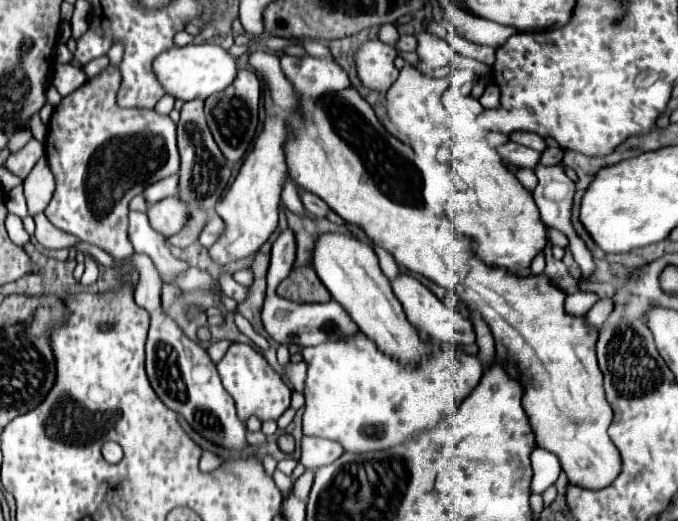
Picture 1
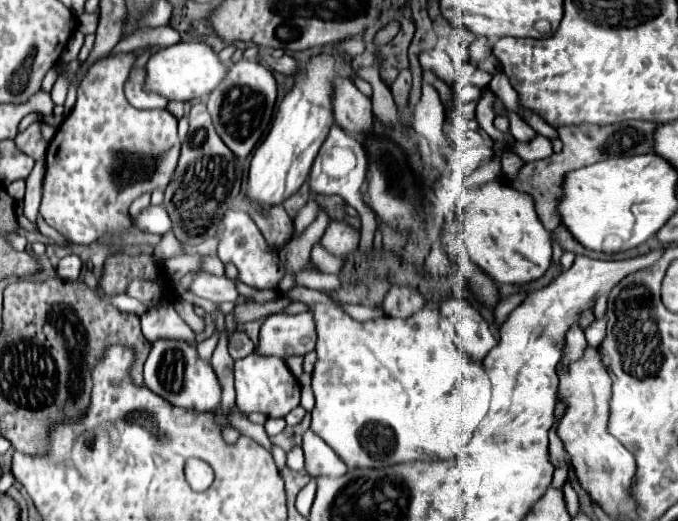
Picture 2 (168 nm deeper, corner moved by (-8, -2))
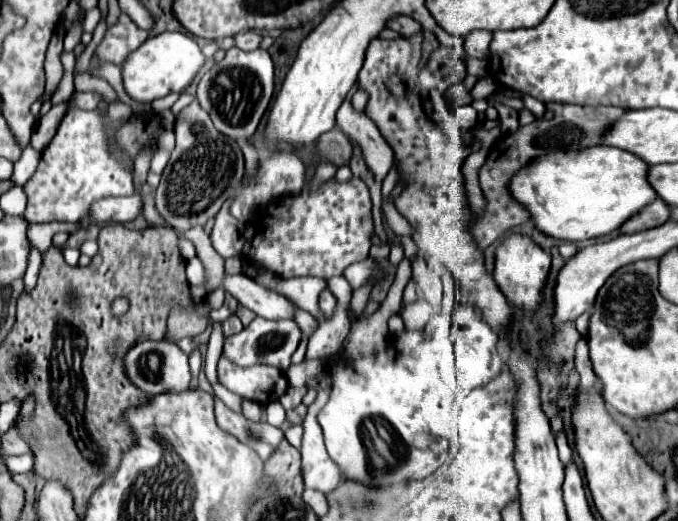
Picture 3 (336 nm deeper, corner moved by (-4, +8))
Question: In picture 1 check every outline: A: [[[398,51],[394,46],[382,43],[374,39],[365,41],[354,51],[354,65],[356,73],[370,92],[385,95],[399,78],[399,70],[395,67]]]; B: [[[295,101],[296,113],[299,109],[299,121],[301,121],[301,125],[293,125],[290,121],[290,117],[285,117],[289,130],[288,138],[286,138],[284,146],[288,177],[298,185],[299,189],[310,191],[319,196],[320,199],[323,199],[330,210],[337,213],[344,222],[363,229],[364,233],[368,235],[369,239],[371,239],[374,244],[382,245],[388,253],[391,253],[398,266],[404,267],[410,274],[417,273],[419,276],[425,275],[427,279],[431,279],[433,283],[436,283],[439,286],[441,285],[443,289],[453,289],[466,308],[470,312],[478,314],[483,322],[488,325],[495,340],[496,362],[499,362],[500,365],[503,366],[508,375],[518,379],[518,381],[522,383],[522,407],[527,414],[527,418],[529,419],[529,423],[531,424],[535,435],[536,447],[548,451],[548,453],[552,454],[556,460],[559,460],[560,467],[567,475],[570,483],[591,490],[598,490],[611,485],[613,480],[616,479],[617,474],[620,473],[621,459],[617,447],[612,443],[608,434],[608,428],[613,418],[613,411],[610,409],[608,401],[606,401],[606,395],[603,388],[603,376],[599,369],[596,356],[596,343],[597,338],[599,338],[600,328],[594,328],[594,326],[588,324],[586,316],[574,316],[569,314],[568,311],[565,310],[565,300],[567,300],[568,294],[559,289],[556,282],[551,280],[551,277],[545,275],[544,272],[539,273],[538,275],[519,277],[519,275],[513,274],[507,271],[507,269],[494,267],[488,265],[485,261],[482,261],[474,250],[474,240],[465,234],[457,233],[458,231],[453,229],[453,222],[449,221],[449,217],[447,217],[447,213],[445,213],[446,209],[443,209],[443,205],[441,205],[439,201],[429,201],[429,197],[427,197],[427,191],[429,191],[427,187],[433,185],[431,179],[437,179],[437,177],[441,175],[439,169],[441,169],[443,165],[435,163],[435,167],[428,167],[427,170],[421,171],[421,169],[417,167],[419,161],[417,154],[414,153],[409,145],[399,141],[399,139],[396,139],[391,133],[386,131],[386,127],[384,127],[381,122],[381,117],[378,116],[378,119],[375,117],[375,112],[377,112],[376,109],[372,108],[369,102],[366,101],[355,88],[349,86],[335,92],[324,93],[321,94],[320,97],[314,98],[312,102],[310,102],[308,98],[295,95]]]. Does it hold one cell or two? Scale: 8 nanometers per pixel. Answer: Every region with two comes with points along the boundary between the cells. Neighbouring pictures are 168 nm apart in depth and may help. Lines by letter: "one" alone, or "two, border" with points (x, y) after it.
A: one
B: one

